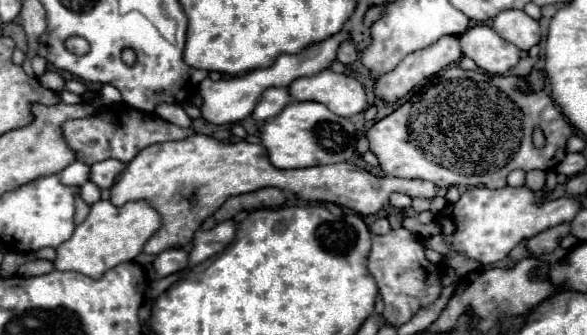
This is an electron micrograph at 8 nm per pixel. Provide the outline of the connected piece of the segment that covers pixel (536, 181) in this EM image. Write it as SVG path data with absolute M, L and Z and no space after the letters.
M529 171L525 175L525 187L531 189L531 191L541 191L545 187L545 177L547 177L547 171Z

